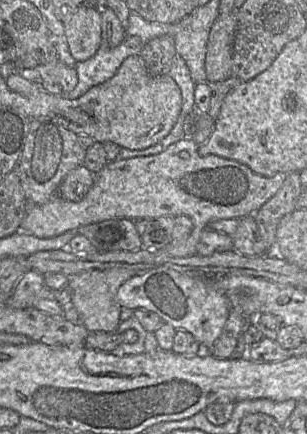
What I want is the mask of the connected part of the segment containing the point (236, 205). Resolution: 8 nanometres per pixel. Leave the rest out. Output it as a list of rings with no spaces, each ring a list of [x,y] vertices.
[[[191,138],[171,144],[163,152],[150,156],[130,159],[116,159],[108,162],[97,174],[95,182],[80,201],[68,201],[56,195],[41,205],[29,205],[20,231],[40,238],[53,238],[81,226],[109,219],[127,218],[139,220],[162,216],[187,216],[192,220],[193,229],[185,241],[171,242],[164,251],[171,257],[186,258],[196,255],[196,247],[203,230],[215,220],[242,218],[253,215],[265,202],[273,197],[283,183],[284,175],[266,177],[254,173],[246,165],[216,155],[200,156],[199,145]]]

